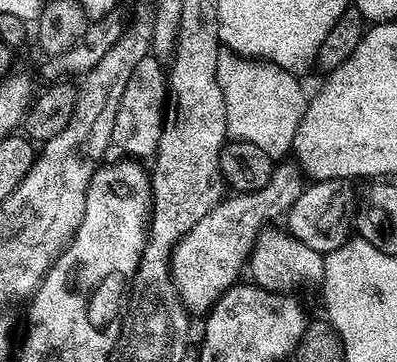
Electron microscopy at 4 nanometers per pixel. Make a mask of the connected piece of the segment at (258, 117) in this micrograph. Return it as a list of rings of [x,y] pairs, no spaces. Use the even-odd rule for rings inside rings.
[[[223,48],[216,58],[216,79],[227,108],[229,138],[258,145],[275,162],[286,159],[309,99],[296,78],[292,71],[279,69],[273,63],[244,58]]]

